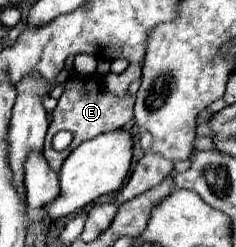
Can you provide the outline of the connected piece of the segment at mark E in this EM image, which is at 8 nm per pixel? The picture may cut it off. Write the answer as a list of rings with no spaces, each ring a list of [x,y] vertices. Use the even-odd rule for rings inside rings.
[[[77,78],[69,88],[65,88],[65,92],[61,94],[59,98],[59,104],[57,108],[53,110],[53,122],[49,124],[49,130],[47,130],[47,136],[45,136],[45,158],[47,162],[51,164],[51,168],[55,172],[59,172],[63,160],[85,140],[89,138],[95,138],[103,132],[111,132],[111,130],[119,130],[123,128],[131,118],[133,118],[133,102],[135,98],[133,96],[125,96],[125,98],[119,98],[115,94],[111,94],[105,84],[101,84],[97,78]],[[59,130],[69,130],[73,132],[73,142],[67,150],[63,152],[57,152],[53,146],[51,146],[51,140],[53,136],[59,132]]]

